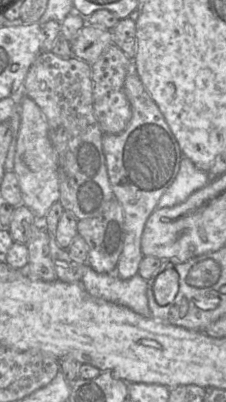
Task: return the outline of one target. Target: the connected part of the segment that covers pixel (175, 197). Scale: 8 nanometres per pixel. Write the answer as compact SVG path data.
M183 156L177 176L161 196L157 208L173 207L183 203L195 191L205 187L209 181L208 172L197 168L189 158Z

